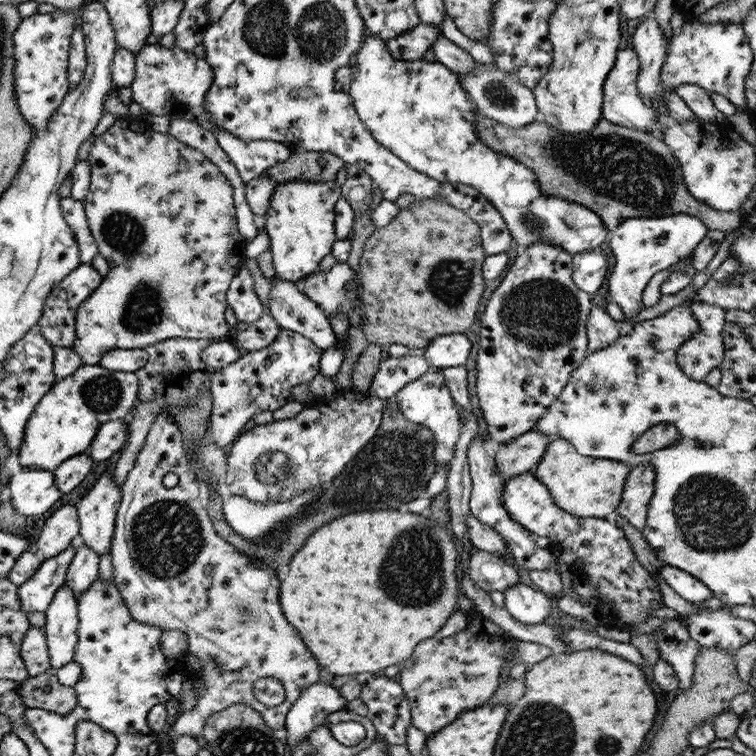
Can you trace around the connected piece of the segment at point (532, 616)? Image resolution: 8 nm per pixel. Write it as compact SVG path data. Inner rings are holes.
M525 579L504 592L506 610L524 624L540 624L550 621L550 600L544 593Z

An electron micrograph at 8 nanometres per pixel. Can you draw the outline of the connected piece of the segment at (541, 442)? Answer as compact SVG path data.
M540 431L524 432L508 444L500 444L494 461L502 479L510 480L522 473L533 471L542 460L548 444L554 439Z

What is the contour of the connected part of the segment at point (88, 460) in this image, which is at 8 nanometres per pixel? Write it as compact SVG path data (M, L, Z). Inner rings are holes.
M88 452L65 460L53 470L56 487L62 491L62 494L68 494L86 478L88 472L92 470L92 464L94 464L94 460Z

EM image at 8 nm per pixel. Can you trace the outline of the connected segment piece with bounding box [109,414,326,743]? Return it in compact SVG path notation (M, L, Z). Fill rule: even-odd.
M159 414L156 418L156 421L151 424L150 432L144 441L138 456L136 457L136 462L134 463L134 468L126 476L124 484L121 486L122 498L121 503L116 515L115 520L115 532L112 538L112 546L110 550L110 555L112 558L113 566L113 582L116 584L116 588L122 592L124 596L124 604L127 605L132 618L139 622L140 624L152 624L152 626L158 626L165 631L171 630L180 630L188 636L188 650L192 656L196 656L200 660L200 672L203 674L202 682L202 691L200 692L199 697L197 697L198 704L192 710L188 710L183 713L183 716L180 716L176 722L176 728L179 733L175 731L169 732L169 740L171 743L176 742L176 738L182 734L187 734L188 736L199 738L202 732L202 727L204 723L208 720L208 716L214 714L215 712L220 712L232 704L246 704L249 707L252 707L254 710L257 710L262 718L266 721L266 724L272 729L280 734L284 731L286 724L287 712L291 706L298 700L298 697L302 694L302 691L308 686L312 686L315 682L318 682L322 679L326 672L320 672L320 664L314 660L312 652L308 652L308 648L304 646L300 634L296 632L296 628L292 628L292 624L288 624L288 620L284 618L284 612L280 608L280 602L278 602L278 586L280 586L280 580L276 576L276 570L272 565L260 560L252 559L248 554L244 552L239 552L235 546L232 546L227 540L224 540L218 534L218 531L214 528L212 524L207 508L204 507L204 504L200 501L200 492L198 491L198 481L196 481L196 472L194 472L194 467L190 465L190 461L186 459L185 448L183 447L183 440L181 436L180 429L175 423L174 416L169 416L168 414ZM168 472L174 472L178 475L178 484L172 488L168 488L163 484L163 478L168 474ZM204 580L210 580L212 585L209 588L204 588ZM264 676L272 676L278 678L282 682L283 687L285 688L284 702L281 702L276 707L264 706L261 702L256 700L254 696L254 683L255 680L262 678Z

